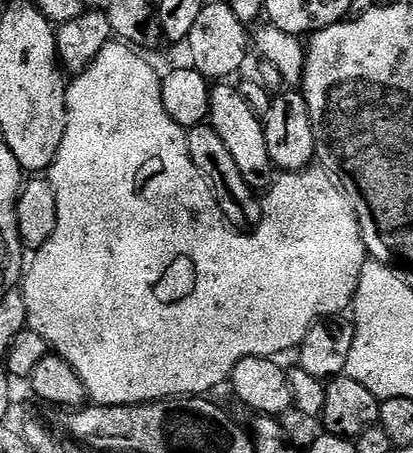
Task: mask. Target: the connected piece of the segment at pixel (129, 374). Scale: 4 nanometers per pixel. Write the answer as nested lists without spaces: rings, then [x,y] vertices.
[[[110,40],[107,45],[102,48],[97,56],[91,60],[88,68],[81,71],[70,81],[65,88],[65,131],[63,132],[63,140],[59,144],[59,152],[55,156],[53,165],[47,171],[47,181],[55,192],[55,228],[51,232],[51,236],[47,240],[47,244],[43,244],[41,249],[32,255],[33,263],[29,266],[29,271],[25,274],[25,286],[23,285],[23,293],[25,295],[25,307],[27,308],[27,326],[28,329],[39,332],[39,336],[43,336],[43,340],[49,343],[49,349],[54,355],[62,358],[67,364],[74,369],[79,380],[85,386],[86,395],[98,406],[134,406],[140,402],[160,402],[167,398],[187,398],[190,396],[205,396],[216,386],[221,386],[230,381],[233,368],[239,360],[244,358],[272,358],[276,359],[277,354],[285,354],[296,351],[300,346],[303,336],[307,336],[310,326],[318,321],[322,316],[337,316],[341,309],[348,307],[353,301],[353,292],[357,288],[357,278],[361,275],[361,266],[367,260],[365,245],[361,242],[361,233],[359,232],[359,224],[355,220],[355,216],[351,212],[351,208],[347,204],[347,200],[341,195],[341,190],[337,183],[320,168],[306,168],[303,170],[290,170],[281,172],[272,179],[271,185],[264,191],[263,197],[260,199],[261,217],[259,221],[252,227],[251,232],[242,232],[240,229],[234,228],[226,222],[221,209],[217,206],[217,201],[213,198],[213,193],[209,191],[209,184],[206,178],[200,174],[195,168],[195,164],[189,159],[187,152],[187,144],[185,143],[186,131],[179,124],[175,124],[175,120],[171,120],[171,116],[167,116],[167,112],[163,108],[163,100],[161,99],[161,78],[156,74],[143,59],[140,58],[138,51],[134,47],[120,41]]]

